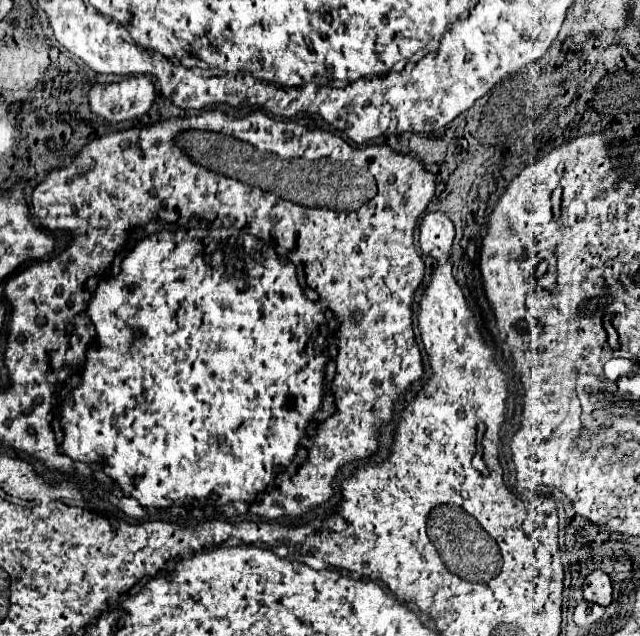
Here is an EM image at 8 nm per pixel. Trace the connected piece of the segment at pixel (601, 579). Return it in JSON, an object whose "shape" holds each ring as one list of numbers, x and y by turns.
{"shape":[[594,570,584,580,584,600,608,606,612,602,612,582,606,572]]}

